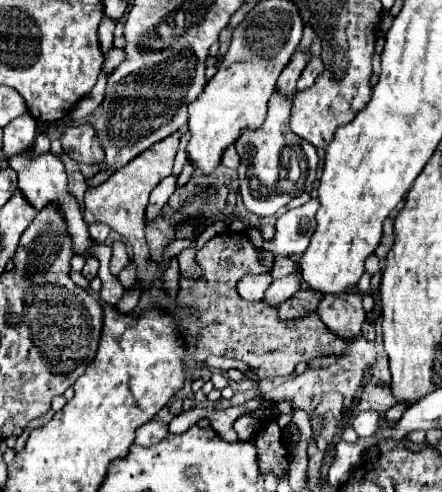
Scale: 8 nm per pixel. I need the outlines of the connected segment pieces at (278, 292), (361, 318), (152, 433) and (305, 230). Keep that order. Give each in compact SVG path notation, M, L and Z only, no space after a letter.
M296 269L292 275L286 275L286 277L278 279L278 281L272 281L272 285L264 293L264 303L270 303L270 305L274 305L278 309L298 289L300 289L300 269Z
M358 293L324 295L316 313L332 333L346 341L360 335L362 323L366 321L366 311L362 309L362 297Z
M152 419L136 431L136 443L142 447L150 447L150 445L160 443L166 435L168 435L168 423Z
M310 199L308 203L304 203L298 209L288 209L286 213L282 213L274 225L276 233L274 239L264 241L262 249L270 251L274 255L278 253L294 253L300 255L306 251L310 237L316 229L316 211L320 207L318 199Z

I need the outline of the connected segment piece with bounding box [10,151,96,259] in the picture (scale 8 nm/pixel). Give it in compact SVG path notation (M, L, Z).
M26 151L26 153L20 153L20 155L12 157L10 167L18 173L18 177L20 177L18 179L18 189L28 199L28 203L34 205L38 211L44 209L46 205L52 205L52 203L58 205L58 209L62 211L62 217L68 225L68 235L72 237L72 251L76 255L82 255L84 259L92 257L92 247L94 247L96 241L88 233L88 225L82 219L82 211L80 211L78 201L68 193L68 177L66 177L62 161L58 157L54 157L52 153L44 153L40 157L34 157L32 151Z

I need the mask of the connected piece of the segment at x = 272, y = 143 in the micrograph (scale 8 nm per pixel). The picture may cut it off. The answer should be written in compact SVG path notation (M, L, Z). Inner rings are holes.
M278 91L272 95L268 103L268 115L260 129L246 131L236 141L236 149L240 155L238 179L240 179L240 195L248 211L256 213L258 217L276 215L282 207L286 207L294 197L304 191L312 191L312 183L316 181L318 169L318 153L316 147L306 143L304 139L292 133L290 121L292 101ZM254 177L258 181L254 181Z

